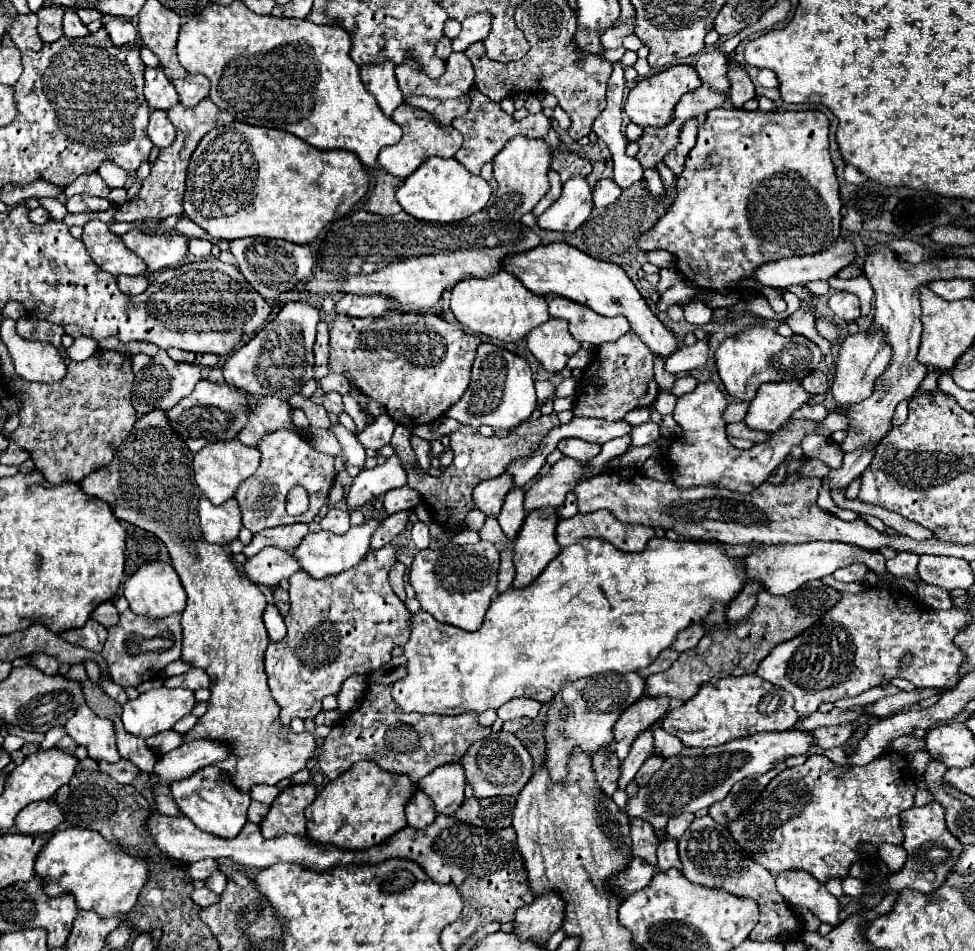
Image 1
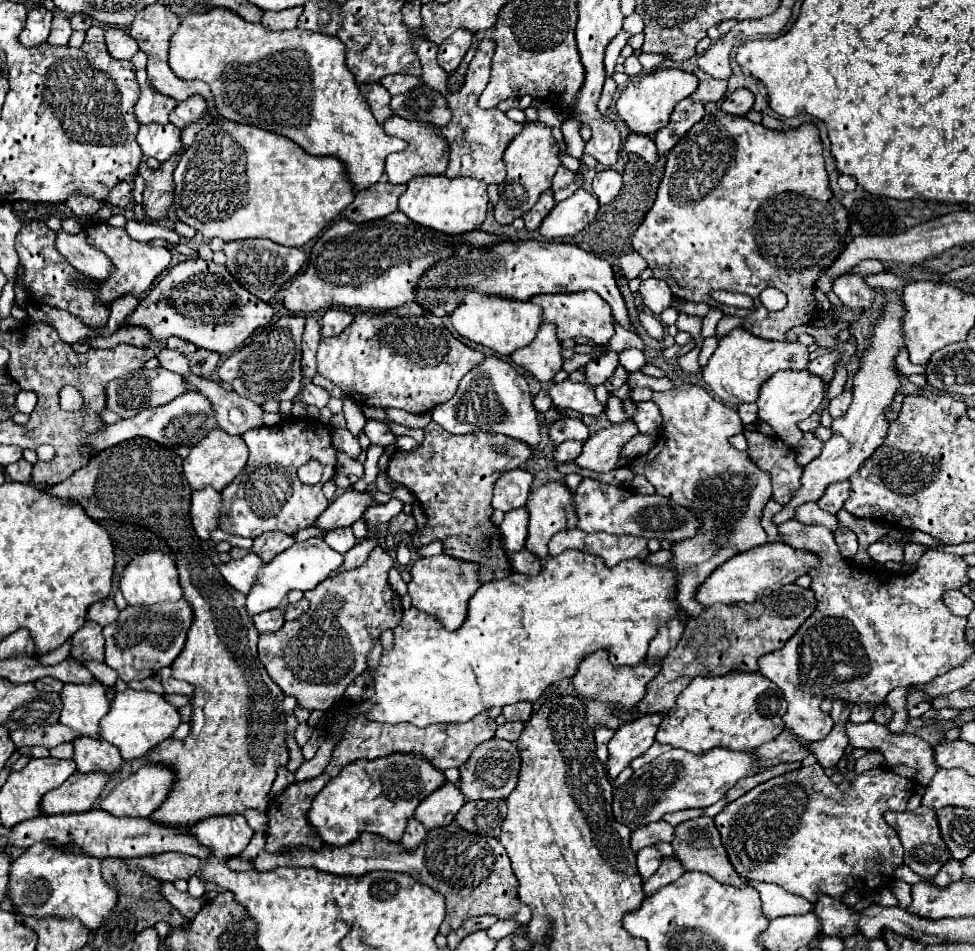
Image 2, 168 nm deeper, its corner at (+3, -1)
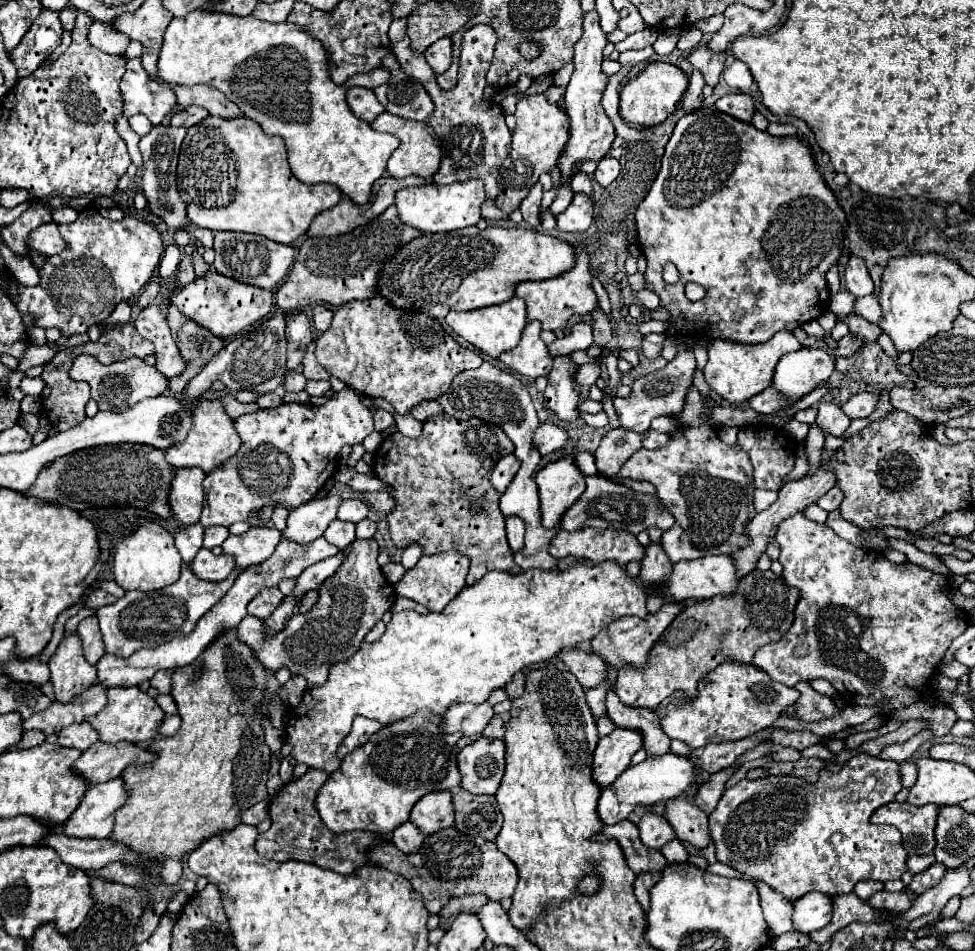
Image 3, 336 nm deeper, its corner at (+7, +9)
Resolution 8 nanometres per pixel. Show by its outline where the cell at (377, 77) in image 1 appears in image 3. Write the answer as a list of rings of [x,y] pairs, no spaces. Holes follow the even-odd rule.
[[[350,88],[346,92],[346,102],[352,114],[364,122],[372,122],[380,112],[384,112],[384,106],[376,100],[374,92],[368,88]]]

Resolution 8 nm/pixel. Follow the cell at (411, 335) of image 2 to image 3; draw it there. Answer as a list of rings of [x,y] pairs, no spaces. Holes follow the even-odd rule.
[[[384,298],[354,300],[340,306],[334,312],[330,328],[316,340],[316,358],[328,374],[340,378],[362,396],[386,398],[398,414],[410,414],[424,400],[438,400],[452,382],[452,378],[464,370],[478,368],[482,356],[474,350],[460,346],[450,334],[444,332],[438,320],[432,320],[420,312],[402,312],[392,308]]]

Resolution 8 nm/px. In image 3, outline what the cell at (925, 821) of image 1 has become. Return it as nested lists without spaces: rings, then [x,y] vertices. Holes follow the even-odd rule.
[[[888,802],[880,806],[870,822],[872,824],[890,824],[900,830],[902,844],[908,854],[932,854],[936,840],[934,828],[938,818],[938,806],[912,806]]]

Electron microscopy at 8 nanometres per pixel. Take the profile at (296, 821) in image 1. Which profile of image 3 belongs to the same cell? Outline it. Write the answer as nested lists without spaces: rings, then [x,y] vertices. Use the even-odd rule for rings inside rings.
[[[310,768],[302,778],[292,780],[284,784],[284,788],[270,800],[268,812],[272,818],[272,826],[268,832],[260,834],[256,840],[256,850],[260,856],[286,862],[286,860],[304,860],[314,862],[320,868],[334,870],[340,874],[352,874],[356,868],[370,862],[368,850],[376,844],[392,844],[390,836],[386,834],[370,834],[368,830],[362,832],[348,832],[348,834],[336,834],[330,832],[324,822],[320,820],[320,814],[314,806],[314,800],[318,796],[318,790],[328,780],[328,774],[324,770]]]

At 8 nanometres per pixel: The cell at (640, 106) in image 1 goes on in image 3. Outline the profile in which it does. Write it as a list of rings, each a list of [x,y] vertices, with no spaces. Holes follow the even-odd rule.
[[[652,62],[640,72],[634,80],[628,80],[628,84],[620,92],[620,116],[626,124],[634,126],[656,126],[662,124],[680,102],[684,90],[688,88],[688,76],[666,62]]]

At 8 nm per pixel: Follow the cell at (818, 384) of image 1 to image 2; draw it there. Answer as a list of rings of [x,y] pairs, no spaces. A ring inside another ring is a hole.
[[[834,352],[834,354],[818,356],[818,358],[810,360],[810,364],[808,364],[808,372],[820,376],[820,378],[824,380],[824,384],[828,384],[828,382],[832,380],[832,376],[834,376],[834,364],[836,364],[838,360],[840,360],[840,358],[838,358],[836,352]]]

